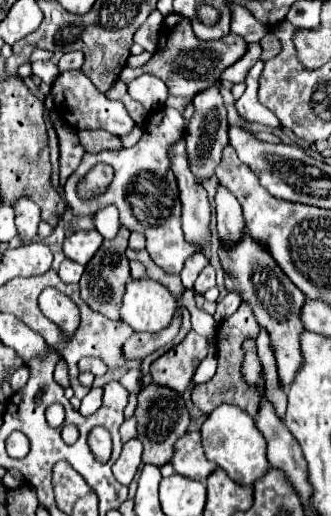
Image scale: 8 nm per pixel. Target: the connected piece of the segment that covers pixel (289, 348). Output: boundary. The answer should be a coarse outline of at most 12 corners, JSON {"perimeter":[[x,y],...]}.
{"perimeter":[[248,234],[234,278],[270,332],[282,390],[302,366],[304,294]]}

